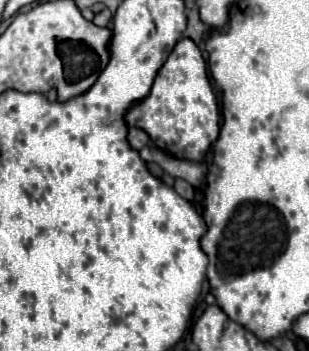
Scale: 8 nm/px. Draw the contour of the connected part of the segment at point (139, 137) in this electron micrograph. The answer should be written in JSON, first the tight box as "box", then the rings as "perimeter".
{"box":[127,128,149,150],"perimeter":[[[129,128],[127,140],[129,140],[129,146],[131,146],[133,150],[141,150],[141,148],[149,142],[149,136],[147,136],[143,130],[139,130],[139,128]]]}

